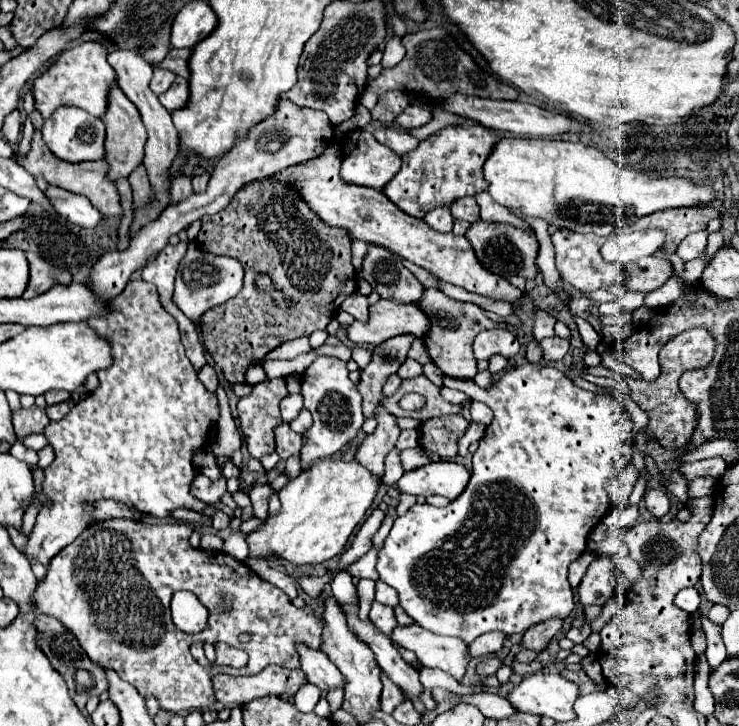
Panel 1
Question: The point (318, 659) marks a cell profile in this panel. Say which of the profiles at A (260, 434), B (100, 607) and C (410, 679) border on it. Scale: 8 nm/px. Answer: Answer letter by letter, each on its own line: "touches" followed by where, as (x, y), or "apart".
A: apart
B: touches (298, 653)
C: apart

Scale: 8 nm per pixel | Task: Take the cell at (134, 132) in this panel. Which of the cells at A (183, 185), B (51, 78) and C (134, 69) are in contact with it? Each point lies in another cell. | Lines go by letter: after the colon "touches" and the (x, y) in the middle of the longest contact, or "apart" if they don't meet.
A: apart
B: touches (108, 101)
C: touches (140, 118)

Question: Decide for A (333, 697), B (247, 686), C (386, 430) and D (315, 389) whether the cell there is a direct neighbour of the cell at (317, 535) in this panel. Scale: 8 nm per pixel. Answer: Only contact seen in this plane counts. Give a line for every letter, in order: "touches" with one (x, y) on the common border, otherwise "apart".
A: apart
B: apart
C: touches (367, 468)
D: touches (320, 459)

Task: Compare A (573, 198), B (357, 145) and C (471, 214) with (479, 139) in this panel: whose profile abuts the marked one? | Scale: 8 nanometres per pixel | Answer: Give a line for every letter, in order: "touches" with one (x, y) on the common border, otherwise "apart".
A: touches (484, 163)
B: touches (396, 173)
C: touches (461, 198)

